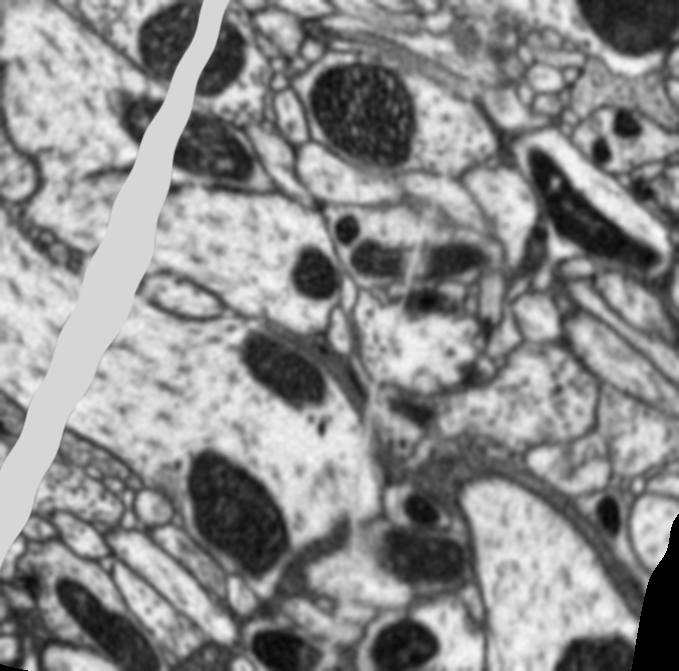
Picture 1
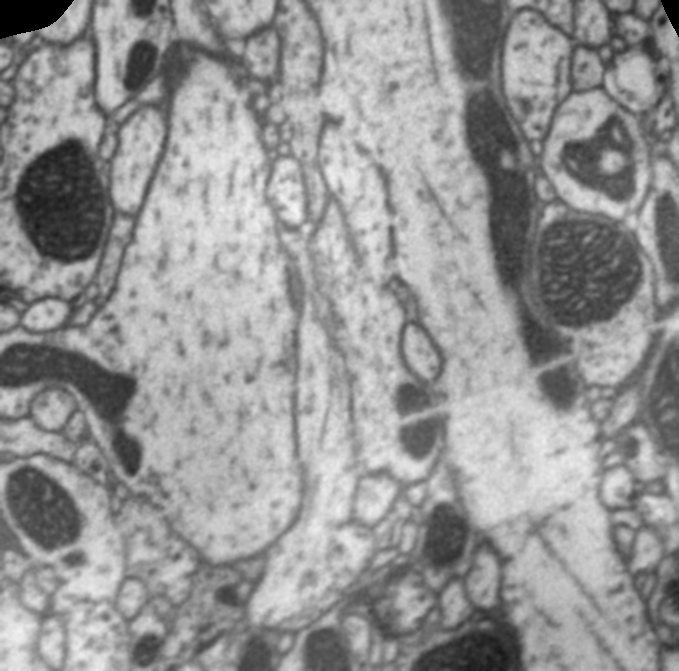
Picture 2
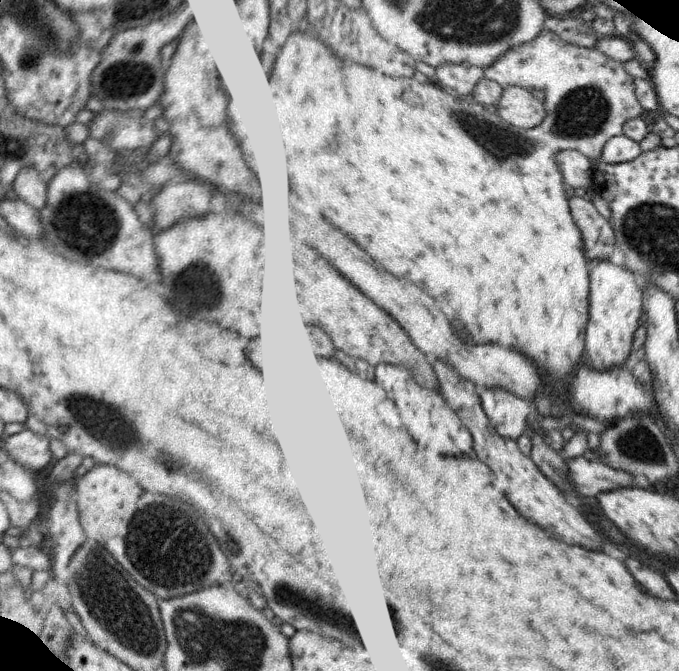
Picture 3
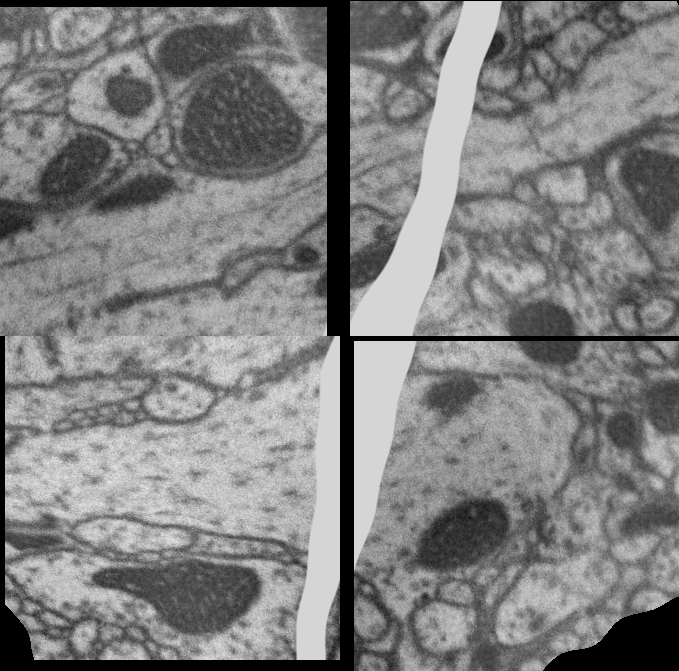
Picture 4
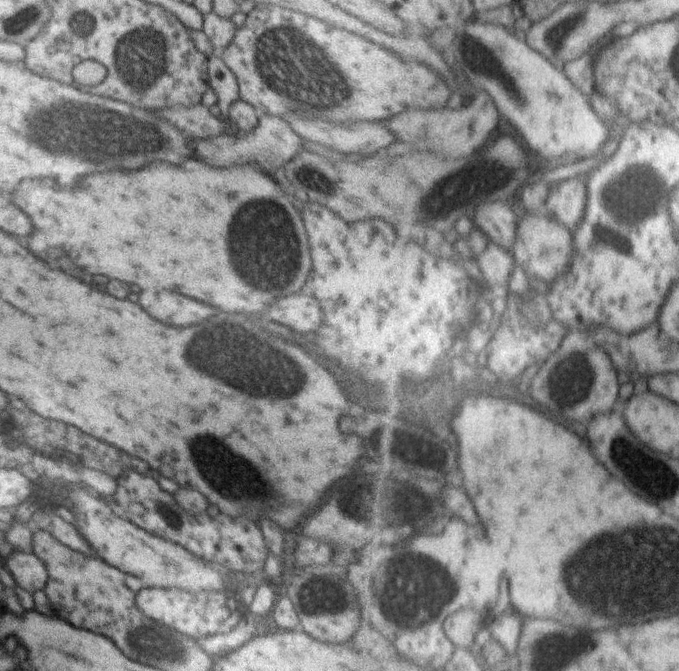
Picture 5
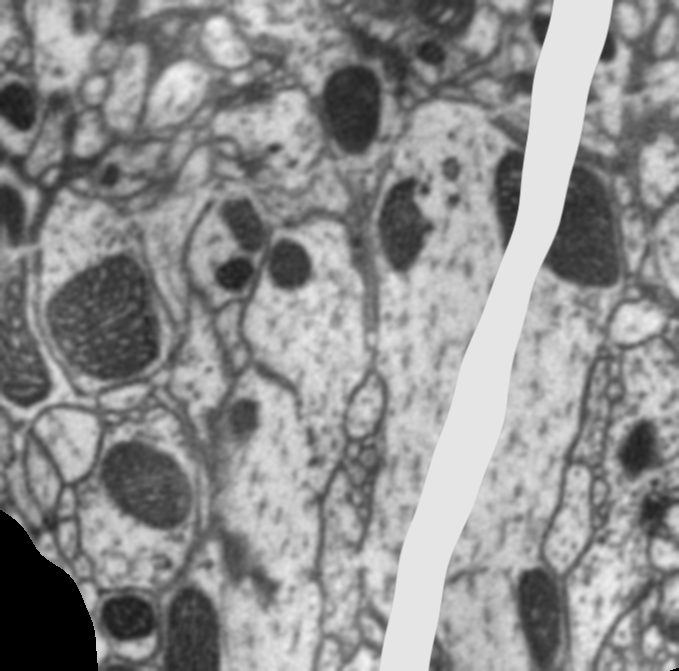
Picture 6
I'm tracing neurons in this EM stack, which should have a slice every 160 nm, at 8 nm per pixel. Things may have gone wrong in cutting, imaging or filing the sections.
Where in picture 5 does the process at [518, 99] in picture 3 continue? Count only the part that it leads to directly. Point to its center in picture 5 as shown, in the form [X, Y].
[192, 615]

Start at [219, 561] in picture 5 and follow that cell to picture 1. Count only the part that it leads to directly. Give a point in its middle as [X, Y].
[173, 540]

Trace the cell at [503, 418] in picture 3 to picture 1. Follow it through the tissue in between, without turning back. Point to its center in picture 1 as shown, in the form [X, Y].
[188, 301]

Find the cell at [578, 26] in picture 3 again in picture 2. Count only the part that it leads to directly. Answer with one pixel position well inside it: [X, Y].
[18, 437]

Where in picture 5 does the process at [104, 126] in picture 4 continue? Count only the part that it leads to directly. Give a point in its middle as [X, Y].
[220, 32]

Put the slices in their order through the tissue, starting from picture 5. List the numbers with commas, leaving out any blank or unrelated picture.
5, 1, 6, 4, 2, 3

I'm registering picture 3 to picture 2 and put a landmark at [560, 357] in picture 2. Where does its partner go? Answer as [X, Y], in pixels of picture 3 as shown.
[145, 465]

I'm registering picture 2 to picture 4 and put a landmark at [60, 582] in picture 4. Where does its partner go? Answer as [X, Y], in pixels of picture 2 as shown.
[75, 51]

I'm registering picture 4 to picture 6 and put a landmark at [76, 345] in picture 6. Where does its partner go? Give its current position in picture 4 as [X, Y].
[208, 110]

